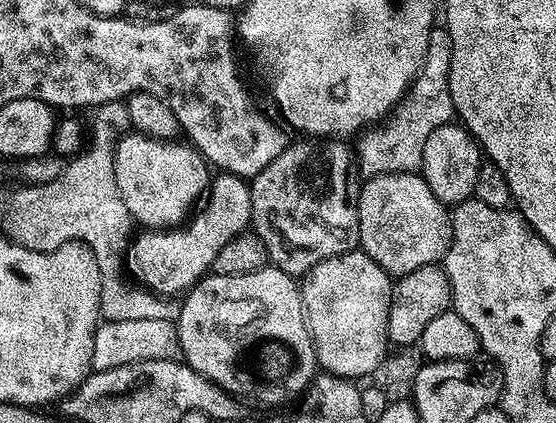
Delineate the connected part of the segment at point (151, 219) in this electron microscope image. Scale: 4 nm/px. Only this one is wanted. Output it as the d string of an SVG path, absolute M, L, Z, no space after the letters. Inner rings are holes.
M132 130L121 135L120 140L116 143L114 178L118 181L118 194L122 194L122 202L126 202L126 210L137 225L144 224L140 226L163 230L182 224L210 187L208 161L197 148L192 147L191 143L179 144L178 141L179 139L176 138L156 140L152 136L144 136L140 132Z

